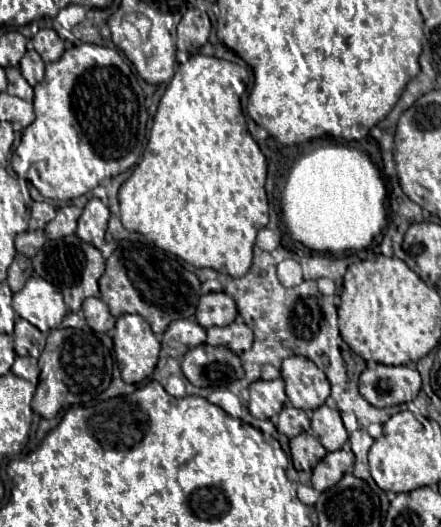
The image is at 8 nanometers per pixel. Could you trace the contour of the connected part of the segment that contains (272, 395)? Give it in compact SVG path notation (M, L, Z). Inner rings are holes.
M258 379L256 383L250 383L248 391L250 391L248 409L256 419L270 419L278 415L286 403L282 379L274 379L274 381Z

